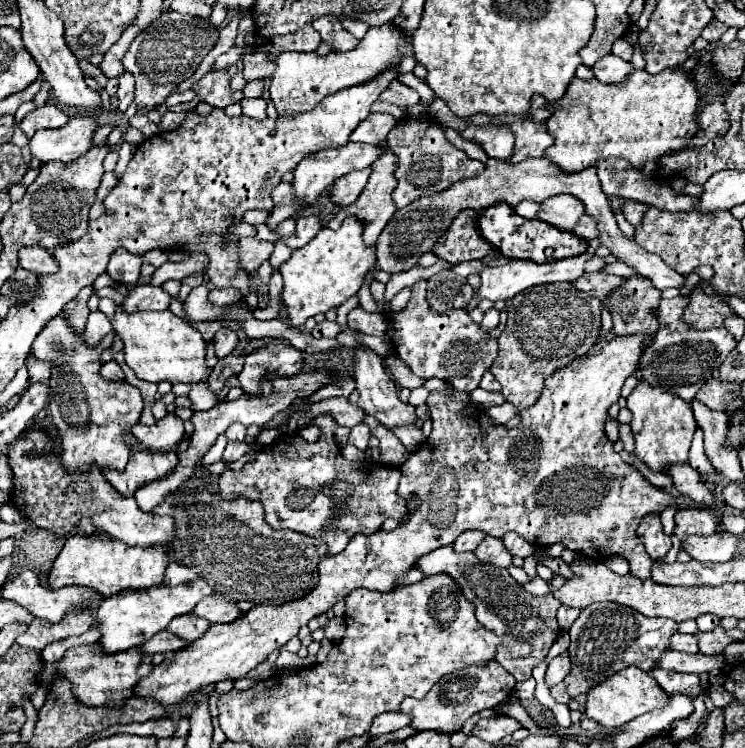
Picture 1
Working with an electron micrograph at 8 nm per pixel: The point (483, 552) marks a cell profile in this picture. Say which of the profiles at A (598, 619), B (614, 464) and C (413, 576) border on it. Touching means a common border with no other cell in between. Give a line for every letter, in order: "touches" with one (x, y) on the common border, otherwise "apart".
A: apart
B: touches (493, 536)
C: apart

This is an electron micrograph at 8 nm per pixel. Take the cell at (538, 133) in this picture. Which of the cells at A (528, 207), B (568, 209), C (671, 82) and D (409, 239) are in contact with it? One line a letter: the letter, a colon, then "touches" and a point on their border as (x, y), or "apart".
A: apart
B: apart
C: touches (553, 137)
D: touches (526, 159)

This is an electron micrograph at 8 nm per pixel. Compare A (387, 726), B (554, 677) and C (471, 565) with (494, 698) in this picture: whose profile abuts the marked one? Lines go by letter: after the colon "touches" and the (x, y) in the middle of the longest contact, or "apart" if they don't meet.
A: touches (408, 714)
B: apart
C: touches (506, 669)

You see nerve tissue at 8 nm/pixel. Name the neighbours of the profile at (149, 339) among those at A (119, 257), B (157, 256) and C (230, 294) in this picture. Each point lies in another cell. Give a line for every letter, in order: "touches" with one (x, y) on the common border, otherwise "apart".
A: apart
B: apart
C: apart

